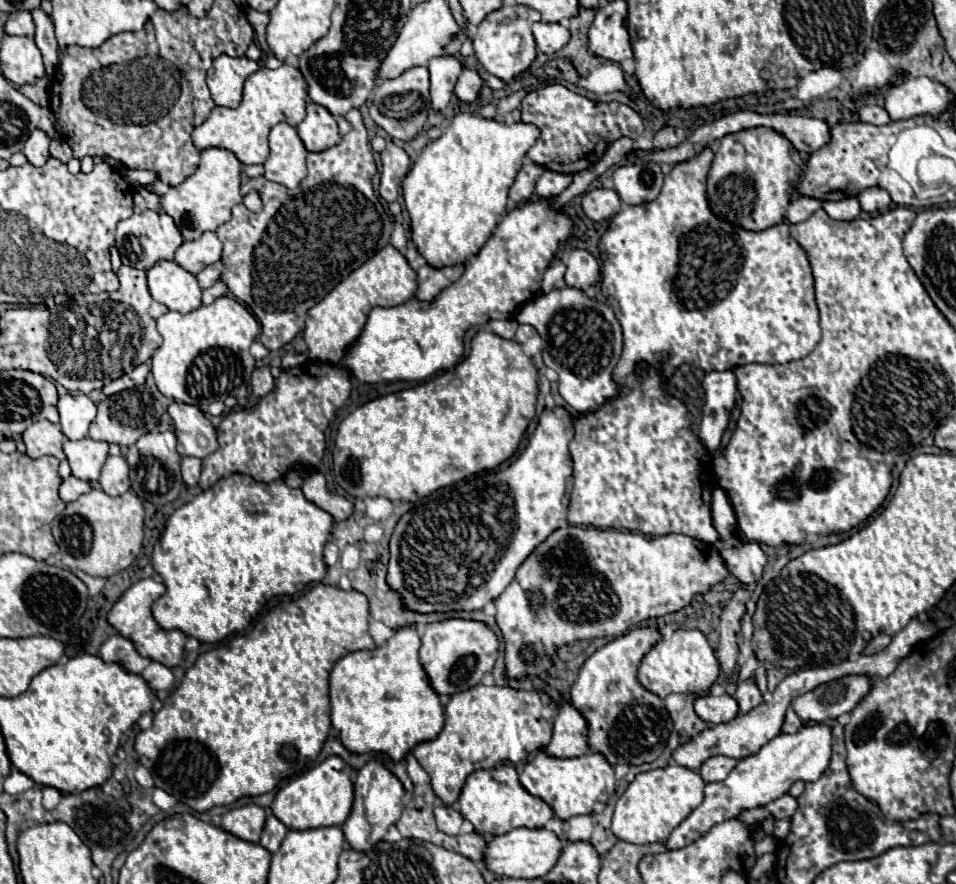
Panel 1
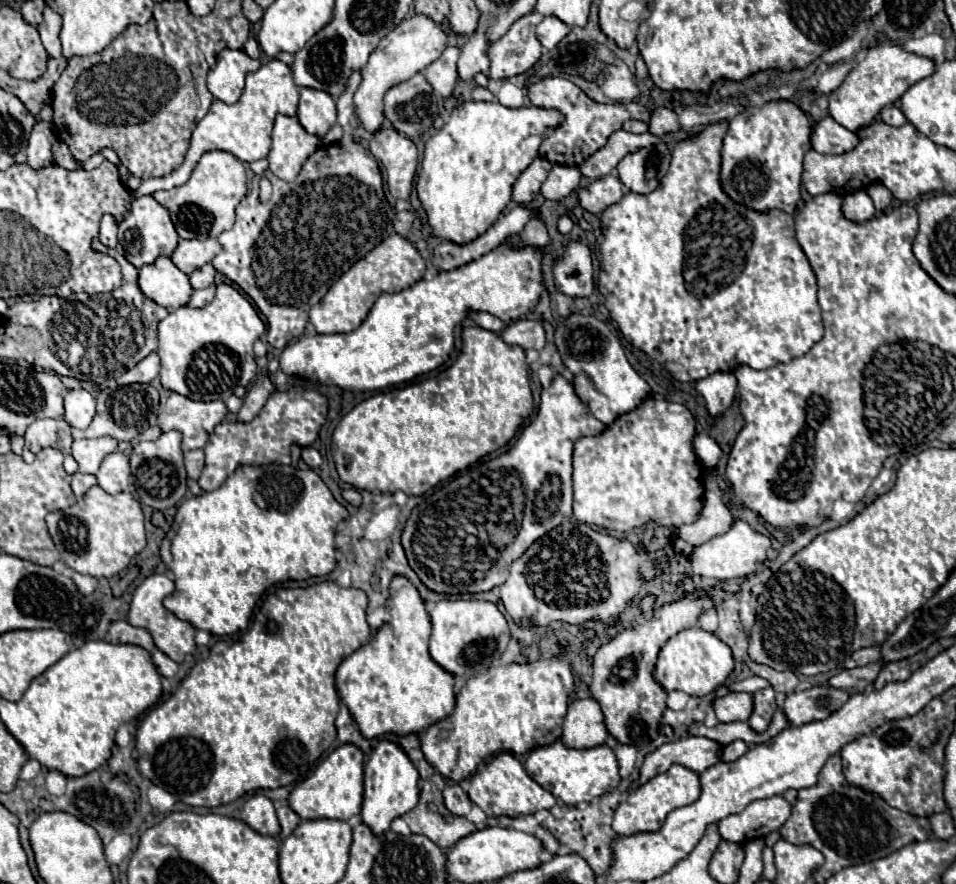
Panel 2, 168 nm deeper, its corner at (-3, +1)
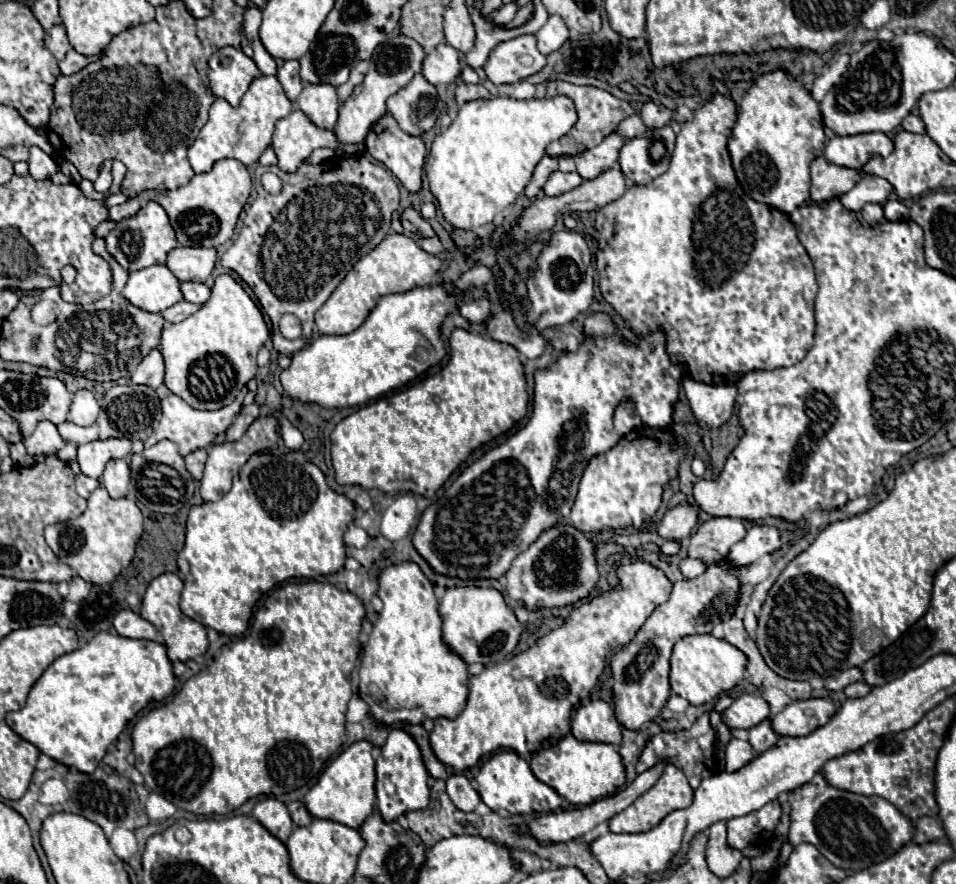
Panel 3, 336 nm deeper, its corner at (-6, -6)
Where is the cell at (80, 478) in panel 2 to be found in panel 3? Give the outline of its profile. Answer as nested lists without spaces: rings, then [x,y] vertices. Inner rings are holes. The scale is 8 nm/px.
[[[79,474],[79,476],[75,478],[75,484],[77,484],[77,494],[83,496],[83,498],[89,498],[89,494],[99,486],[99,480]]]

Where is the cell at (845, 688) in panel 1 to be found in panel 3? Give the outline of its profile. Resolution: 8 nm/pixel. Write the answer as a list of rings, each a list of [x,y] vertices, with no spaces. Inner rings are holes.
[[[809,698],[795,700],[785,706],[773,720],[773,730],[781,736],[807,736],[815,728],[825,726],[831,716],[837,712],[837,706],[831,698]]]

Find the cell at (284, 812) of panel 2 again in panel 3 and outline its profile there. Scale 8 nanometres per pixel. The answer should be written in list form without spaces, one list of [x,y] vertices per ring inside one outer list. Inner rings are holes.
[[[291,802],[287,808],[291,812],[291,820],[293,820],[295,826],[307,826],[307,824],[311,824],[313,818],[309,816],[307,808],[303,806],[303,802]]]

